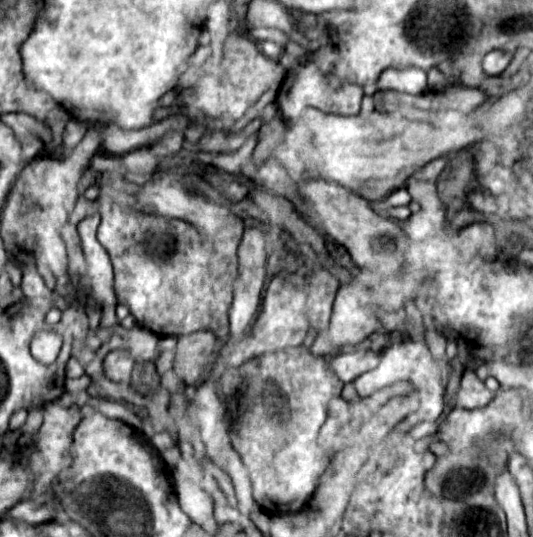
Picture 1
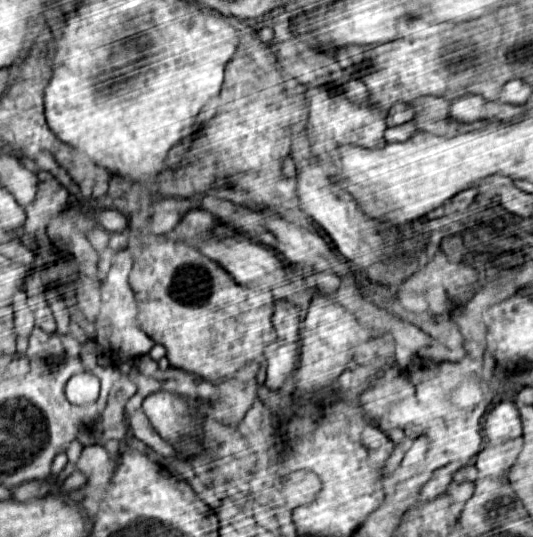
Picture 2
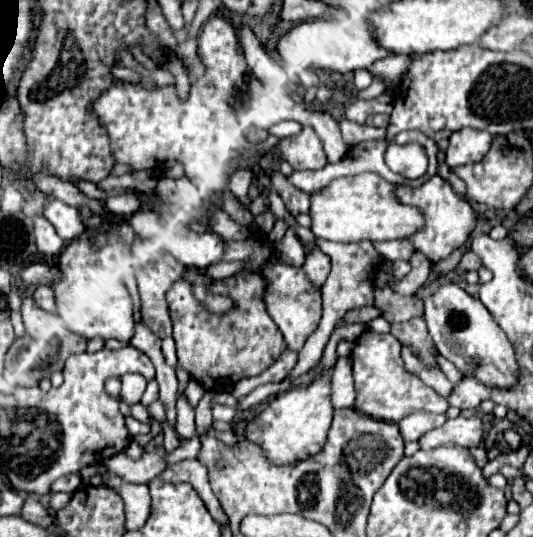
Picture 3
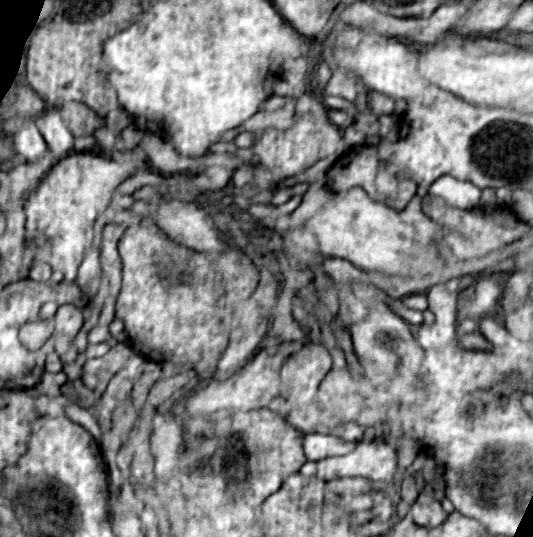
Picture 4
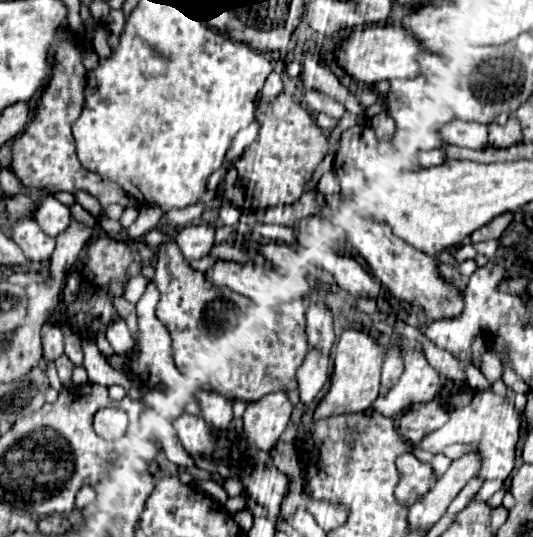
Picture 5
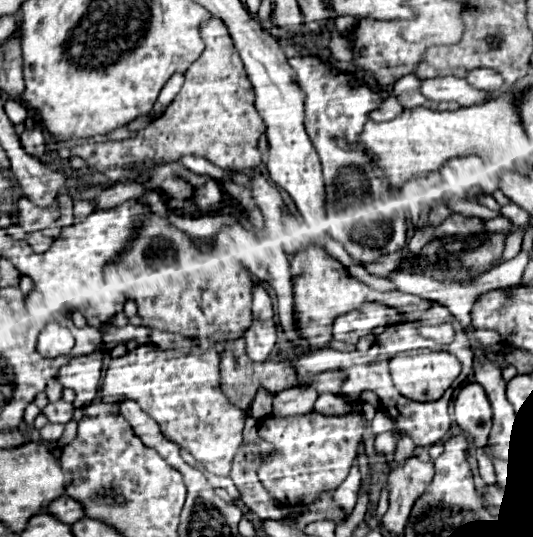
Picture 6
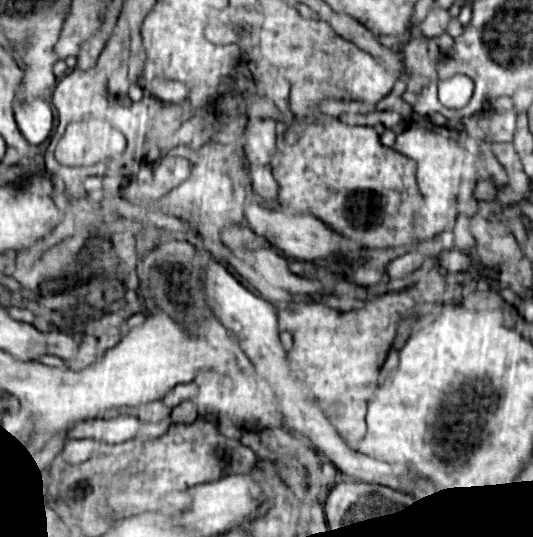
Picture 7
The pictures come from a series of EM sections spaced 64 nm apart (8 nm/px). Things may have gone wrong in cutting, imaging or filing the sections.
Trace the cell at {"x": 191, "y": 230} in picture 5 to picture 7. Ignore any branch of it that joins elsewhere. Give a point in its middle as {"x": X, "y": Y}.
{"x": 404, "y": 264}

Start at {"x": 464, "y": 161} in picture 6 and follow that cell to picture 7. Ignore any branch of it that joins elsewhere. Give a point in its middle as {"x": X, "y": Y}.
{"x": 89, "y": 351}

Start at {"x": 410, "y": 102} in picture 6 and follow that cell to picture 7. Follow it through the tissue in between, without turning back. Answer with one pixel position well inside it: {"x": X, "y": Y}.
{"x": 156, "y": 411}

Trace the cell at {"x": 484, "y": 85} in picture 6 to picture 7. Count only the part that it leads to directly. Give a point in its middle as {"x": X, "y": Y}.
{"x": 76, "y": 450}

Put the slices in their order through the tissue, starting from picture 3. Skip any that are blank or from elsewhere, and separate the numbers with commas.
3, 4, 1, 5, 2, 7, 6

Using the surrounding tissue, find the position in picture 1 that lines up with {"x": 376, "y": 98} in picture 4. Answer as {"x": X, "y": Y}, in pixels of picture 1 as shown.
{"x": 297, "y": 17}

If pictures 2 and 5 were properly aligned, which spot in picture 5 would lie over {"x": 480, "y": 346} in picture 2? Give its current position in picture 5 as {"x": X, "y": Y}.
{"x": 514, "y": 372}

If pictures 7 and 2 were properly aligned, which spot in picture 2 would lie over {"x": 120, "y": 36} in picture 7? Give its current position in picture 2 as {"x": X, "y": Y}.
{"x": 404, "y": 495}

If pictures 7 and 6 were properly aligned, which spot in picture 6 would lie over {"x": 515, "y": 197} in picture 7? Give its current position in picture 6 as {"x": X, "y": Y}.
{"x": 10, "y": 231}

